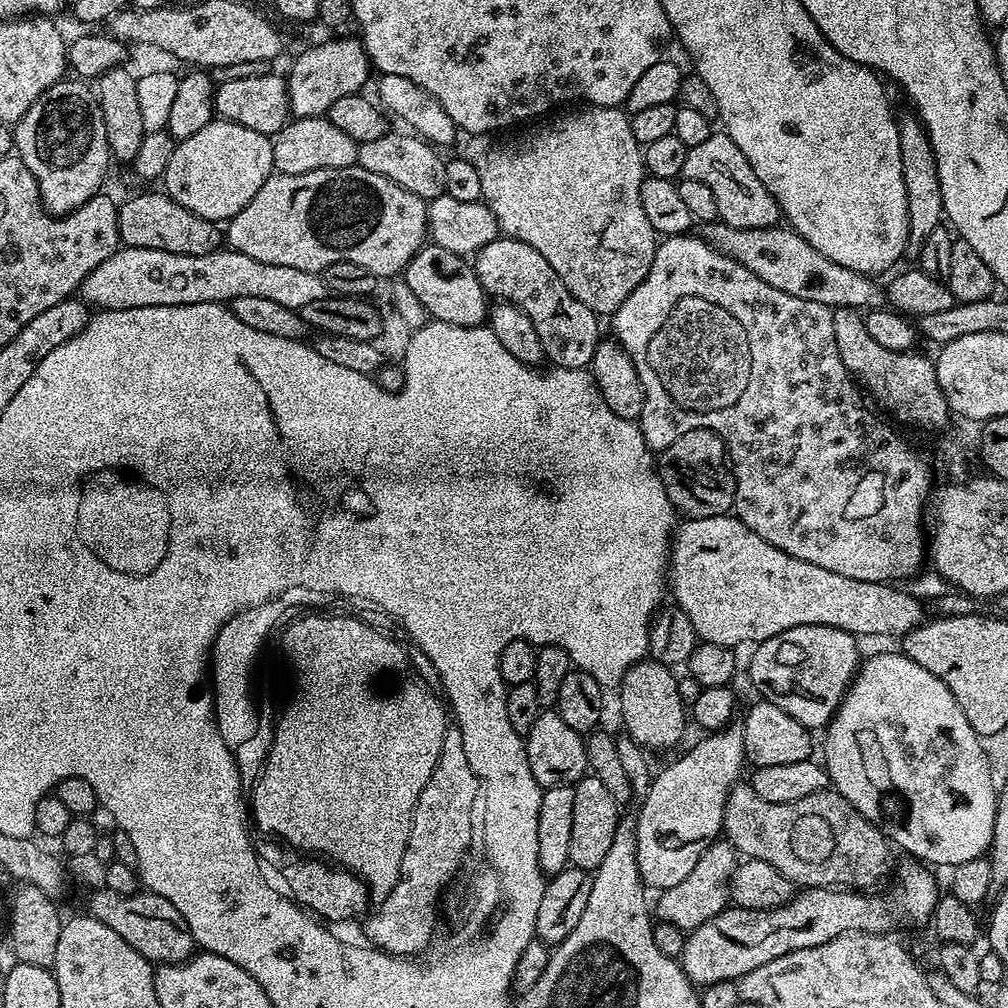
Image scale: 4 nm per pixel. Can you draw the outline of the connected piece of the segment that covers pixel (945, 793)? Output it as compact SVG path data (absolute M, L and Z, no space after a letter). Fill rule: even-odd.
M903 651L880 652L877 656L870 657L869 660L867 657L861 663L851 686L848 687L848 693L845 694L844 701L840 703L838 710L833 714L824 734L822 763L828 773L831 787L842 798L846 798L846 802L850 802L850 806L854 806L854 810L858 810L858 814L862 814L870 821L879 821L879 816L884 812L884 803L891 798L892 792L897 792L900 795L900 800L904 803L904 820L888 820L885 824L882 824L882 828L889 841L895 847L897 844L902 851L908 852L904 854L907 854L911 859L921 861L928 866L937 866L936 864L955 866L984 856L991 849L998 792L991 785L990 766L987 764L986 754L982 752L980 736L974 730L974 726L970 726L970 722L966 722L966 714L962 714L962 706L958 706L958 702L954 698L954 694L950 694L946 682L934 678L934 674L930 674L930 670L918 666L918 662L914 662L909 656L905 656Z

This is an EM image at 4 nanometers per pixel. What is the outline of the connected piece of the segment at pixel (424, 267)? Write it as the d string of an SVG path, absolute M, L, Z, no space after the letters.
M425 243L404 267L402 283L414 290L414 298L431 319L463 328L481 327L488 319L490 300L478 282L475 267L465 257L442 250L442 246Z

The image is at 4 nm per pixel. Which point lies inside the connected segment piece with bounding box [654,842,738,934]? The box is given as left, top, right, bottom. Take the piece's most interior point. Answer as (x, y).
(703, 894)

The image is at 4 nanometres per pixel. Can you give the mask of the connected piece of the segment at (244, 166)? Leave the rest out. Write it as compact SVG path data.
M213 118L198 134L179 141L162 177L163 191L178 206L207 220L232 219L273 175L272 142L241 124Z

